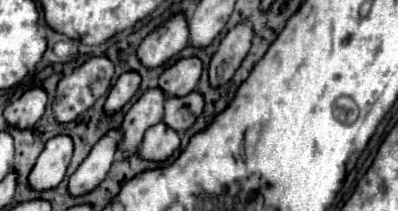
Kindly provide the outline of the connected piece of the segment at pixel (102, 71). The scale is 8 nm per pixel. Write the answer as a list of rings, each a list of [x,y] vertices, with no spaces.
[[[91,58],[75,68],[57,84],[51,104],[57,122],[73,122],[81,112],[89,110],[111,86],[113,64],[109,58]]]

